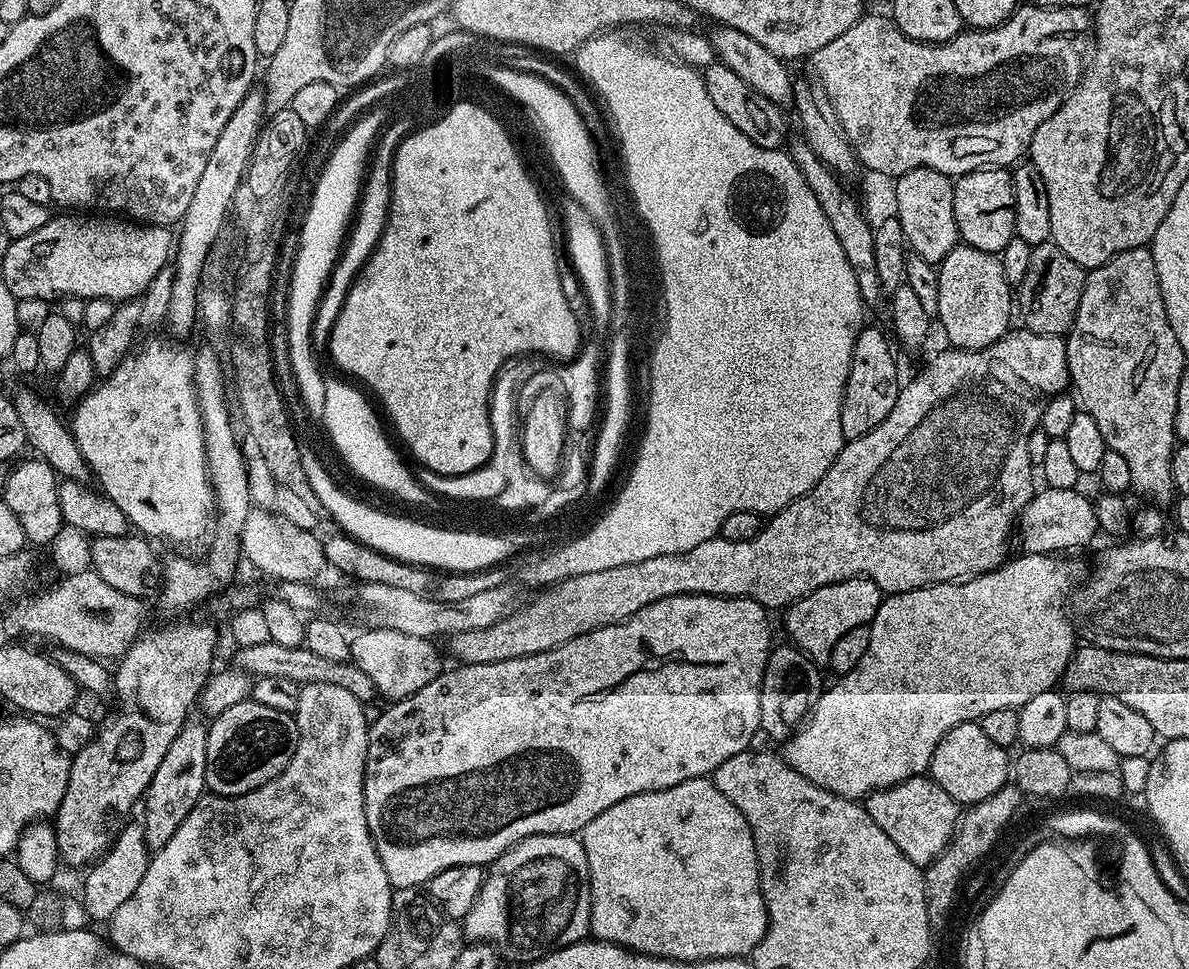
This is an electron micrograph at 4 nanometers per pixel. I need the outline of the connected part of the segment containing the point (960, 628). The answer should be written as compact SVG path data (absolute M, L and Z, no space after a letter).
M1020 554L1017 560L1009 559L999 568L995 568L993 572L974 576L970 580L931 584L909 592L894 592L885 595L872 619L870 646L866 650L866 654L862 654L862 662L858 662L858 666L854 670L843 673L837 679L840 680L837 684L829 683L820 693L816 707L808 713L804 723L783 745L785 748L782 749L782 755L785 762L794 770L798 770L798 774L802 774L802 778L810 778L810 782L839 796L845 796L847 800L859 801L861 798L867 798L872 792L877 792L879 788L889 788L903 780L925 775L932 767L934 750L938 746L938 742L942 742L944 735L950 730L954 730L954 726L979 722L986 714L990 714L990 710L1002 710L1003 708L1019 710L1037 694L1053 691L1057 687L1056 683L1058 685L1061 683L1064 671L1072 661L1073 651L1078 644L1078 636L1074 631L1069 609L1066 607L1066 601L1073 589L1077 587L1078 579L1076 580L1075 566L1064 559L1068 558L1060 554L1042 556Z

